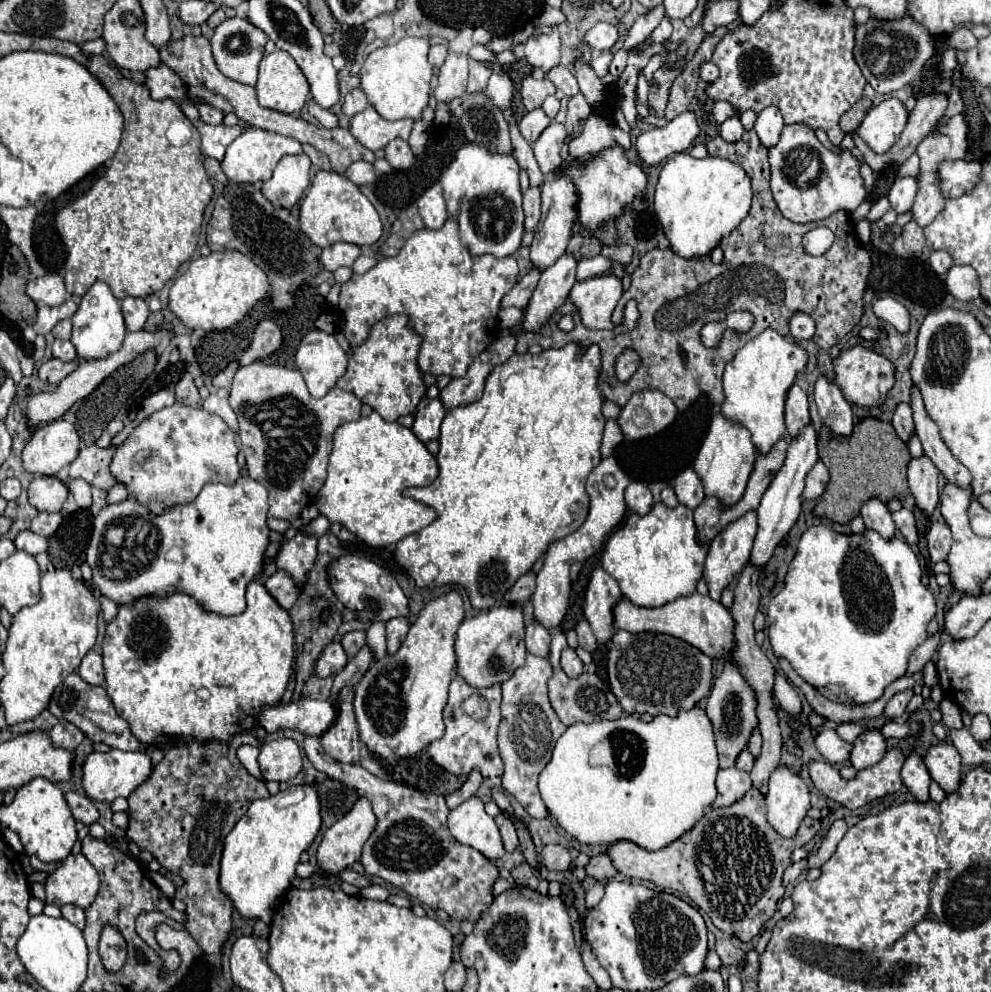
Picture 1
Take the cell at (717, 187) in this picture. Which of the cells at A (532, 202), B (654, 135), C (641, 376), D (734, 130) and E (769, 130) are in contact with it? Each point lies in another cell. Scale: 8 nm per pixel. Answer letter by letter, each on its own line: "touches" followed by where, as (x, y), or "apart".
A: apart
B: touches (675, 153)
C: touches (751, 188)
D: apart
E: apart

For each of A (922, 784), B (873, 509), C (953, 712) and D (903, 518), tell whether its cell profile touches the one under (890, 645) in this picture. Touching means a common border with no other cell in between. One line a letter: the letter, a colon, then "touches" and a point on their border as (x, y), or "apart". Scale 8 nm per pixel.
A: apart
B: touches (880, 534)
C: apart
D: touches (905, 540)

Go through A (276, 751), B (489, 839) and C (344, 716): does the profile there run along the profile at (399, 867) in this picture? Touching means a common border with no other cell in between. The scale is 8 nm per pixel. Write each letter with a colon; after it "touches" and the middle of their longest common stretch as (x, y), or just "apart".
A: touches (302, 752)
B: touches (464, 844)
C: touches (332, 756)

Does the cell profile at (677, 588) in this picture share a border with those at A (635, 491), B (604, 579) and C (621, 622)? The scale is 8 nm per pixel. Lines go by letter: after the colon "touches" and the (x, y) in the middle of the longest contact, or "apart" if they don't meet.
A: touches (642, 514)
B: touches (613, 578)
C: touches (656, 606)

